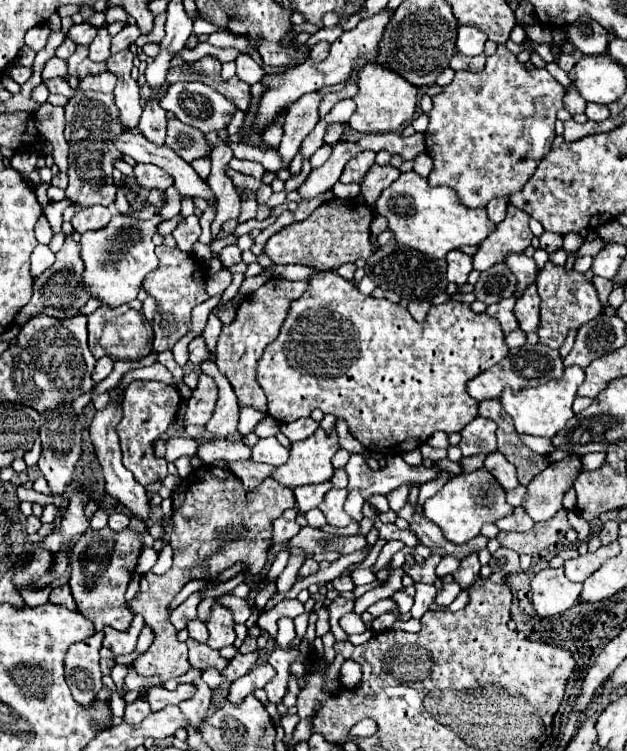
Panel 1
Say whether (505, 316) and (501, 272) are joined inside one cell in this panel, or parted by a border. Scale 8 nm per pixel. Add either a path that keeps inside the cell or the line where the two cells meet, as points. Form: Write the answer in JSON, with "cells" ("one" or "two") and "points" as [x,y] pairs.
{"cells":"two","points":[[488,306],[494,305],[495,303],[498,303],[500,300],[508,299],[509,297],[514,296]]}

